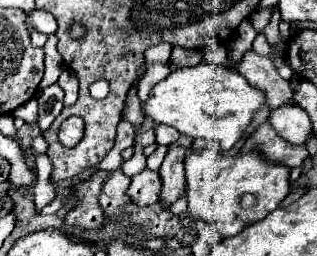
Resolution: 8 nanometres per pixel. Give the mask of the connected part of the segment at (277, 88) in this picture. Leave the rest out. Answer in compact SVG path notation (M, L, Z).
M247 50L243 54L237 72L243 74L249 84L259 86L265 92L271 108L279 108L281 104L293 100L291 84L277 74L273 60L267 56L259 56L255 50Z

